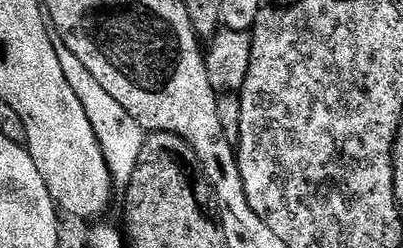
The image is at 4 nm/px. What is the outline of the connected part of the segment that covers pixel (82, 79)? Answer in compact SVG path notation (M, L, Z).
M53 31L52 41L58 54L58 62L62 62L62 70L66 73L66 82L70 82L74 94L78 94L78 102L82 102L86 118L90 118L94 126L94 132L102 146L102 154L106 158L106 166L112 175L113 185L120 190L127 189L130 178L134 178L134 170L138 166L138 154L142 154L146 135L144 129L138 126L138 122L134 122L134 118L130 118L130 114L126 114L124 107L111 94L102 90L102 85L94 79L94 74L90 74L90 70L82 66L81 60L69 50L66 42L62 42L62 34Z

